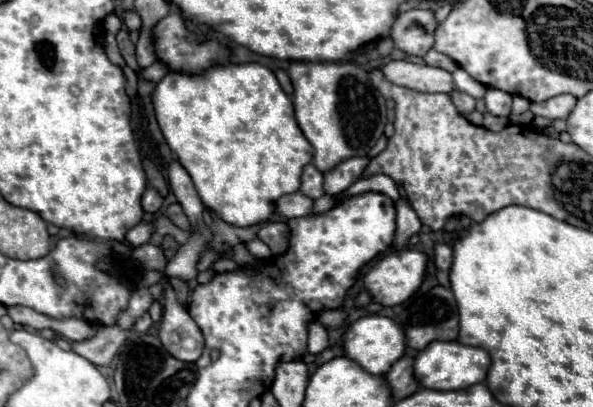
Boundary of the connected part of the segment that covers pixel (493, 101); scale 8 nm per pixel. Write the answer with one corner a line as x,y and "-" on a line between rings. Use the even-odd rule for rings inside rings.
487,88
487,94
483,100
485,100
489,114
493,114
493,116
509,116
511,114
511,96
507,92
497,90
497,88

